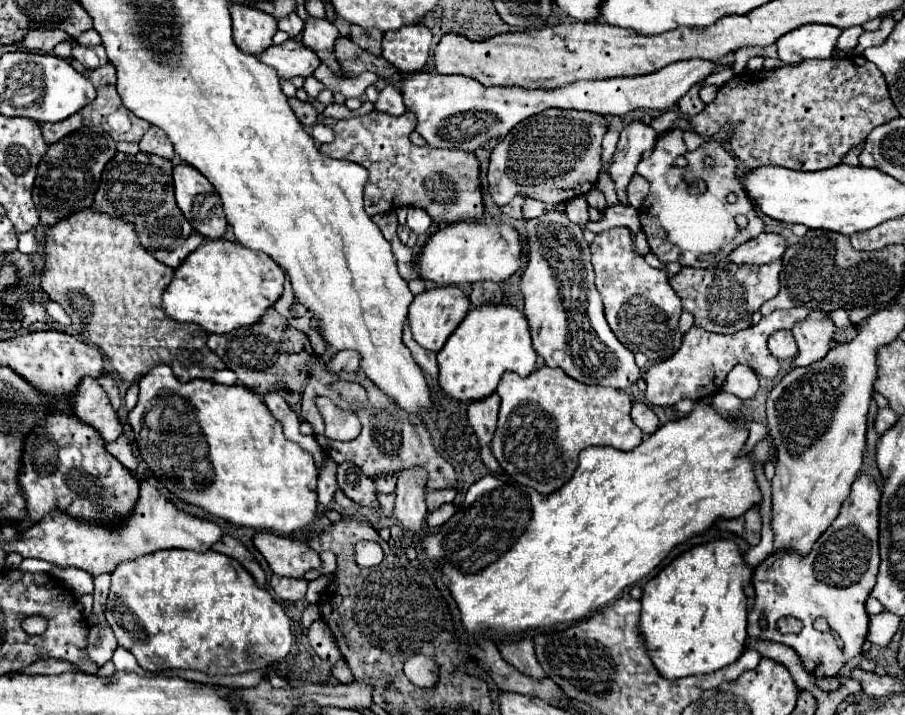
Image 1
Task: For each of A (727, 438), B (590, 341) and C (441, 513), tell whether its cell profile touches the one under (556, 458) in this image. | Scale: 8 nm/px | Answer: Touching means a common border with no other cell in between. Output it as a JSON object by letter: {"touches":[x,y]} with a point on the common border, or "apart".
{"A":{"touches":[577,467]},"B":{"touches":[582,382]},"C":"apart"}

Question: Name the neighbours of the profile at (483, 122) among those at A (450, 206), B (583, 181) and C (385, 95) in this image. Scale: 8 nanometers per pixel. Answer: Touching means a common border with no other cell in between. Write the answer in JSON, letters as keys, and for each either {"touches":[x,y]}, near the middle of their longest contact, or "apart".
{"A":{"touches":[449,148]},"B":{"touches":[549,109]},"C":{"touches":[403,100]}}

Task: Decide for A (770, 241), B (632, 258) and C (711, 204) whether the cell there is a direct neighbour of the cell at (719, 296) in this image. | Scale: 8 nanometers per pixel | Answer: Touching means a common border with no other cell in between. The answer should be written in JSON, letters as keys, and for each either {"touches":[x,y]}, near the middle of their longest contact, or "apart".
{"A":{"touches":[752,264]},"B":{"touches":[675,293]},"C":{"touches":[704,268]}}

